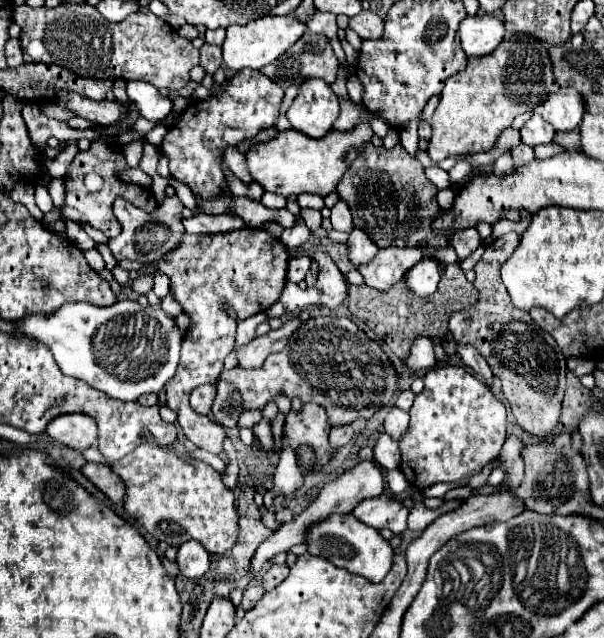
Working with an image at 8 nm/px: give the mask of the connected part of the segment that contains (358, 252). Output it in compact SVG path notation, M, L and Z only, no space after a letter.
M354 229L350 233L348 257L354 263L354 267L372 261L376 253L378 253L378 247L374 247L374 241L370 241L370 237L366 237L366 233L362 233L360 229Z

